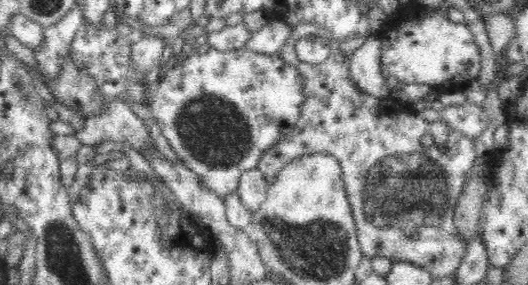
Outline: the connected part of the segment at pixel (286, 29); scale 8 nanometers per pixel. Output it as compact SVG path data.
M272 21L253 33L245 48L262 54L277 54L291 37L292 29L287 22Z

